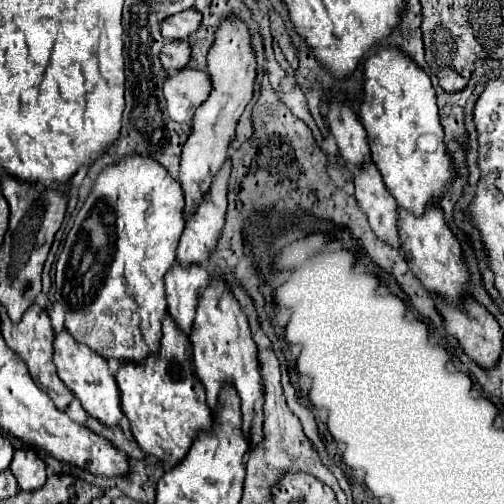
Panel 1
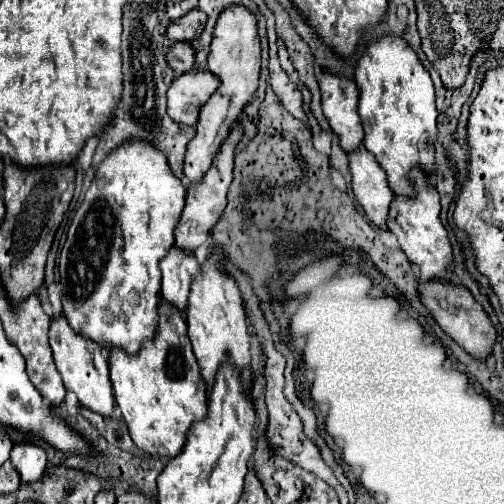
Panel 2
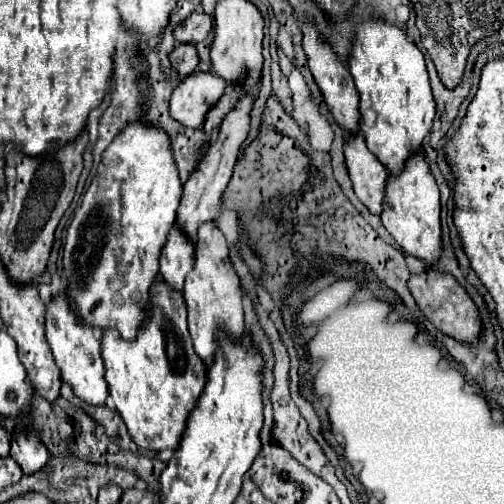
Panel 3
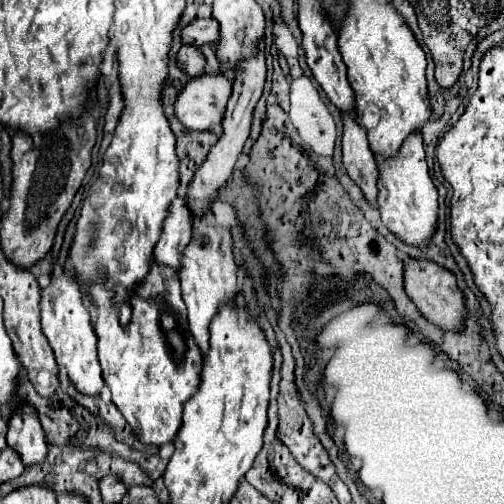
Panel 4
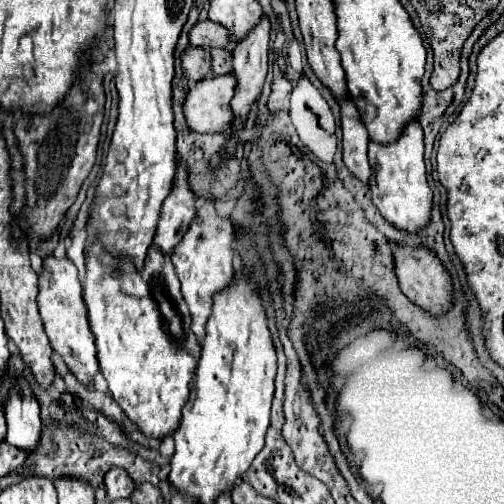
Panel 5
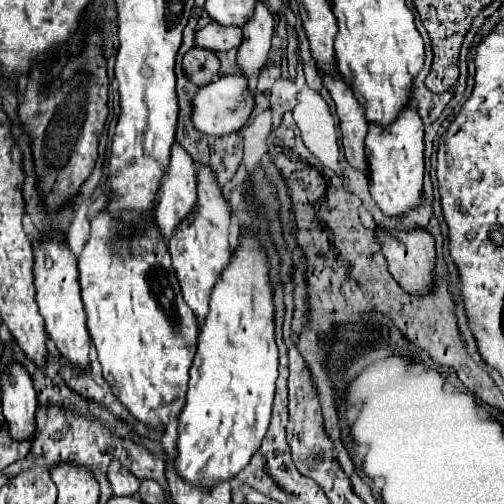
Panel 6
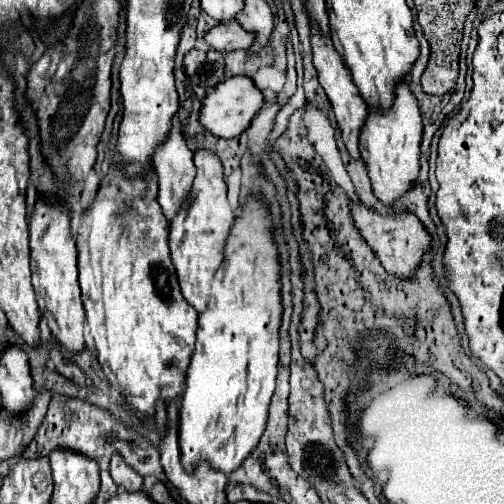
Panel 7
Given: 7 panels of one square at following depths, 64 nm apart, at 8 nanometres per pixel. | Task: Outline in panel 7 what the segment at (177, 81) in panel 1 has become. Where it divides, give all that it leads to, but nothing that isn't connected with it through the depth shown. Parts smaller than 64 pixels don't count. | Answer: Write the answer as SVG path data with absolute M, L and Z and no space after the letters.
M232 76L220 82L212 92L202 98L200 108L200 124L206 132L212 132L218 138L234 138L240 136L252 122L254 114L262 108L262 92L254 86L248 76Z

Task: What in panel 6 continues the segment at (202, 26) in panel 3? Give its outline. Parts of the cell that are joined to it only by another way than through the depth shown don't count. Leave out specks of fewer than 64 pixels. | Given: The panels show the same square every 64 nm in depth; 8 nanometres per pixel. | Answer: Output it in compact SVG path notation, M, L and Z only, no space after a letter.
M216 22L206 24L196 32L196 46L208 48L208 50L230 50L240 46L242 40L242 30L232 28L232 26L220 26Z

